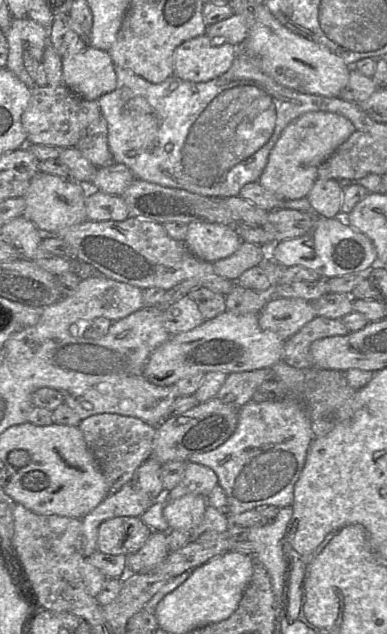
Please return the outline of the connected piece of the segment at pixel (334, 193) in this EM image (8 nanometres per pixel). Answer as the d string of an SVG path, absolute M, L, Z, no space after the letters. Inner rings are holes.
M315 180L307 199L311 211L317 216L336 218L340 212L342 200L342 187L337 180Z

